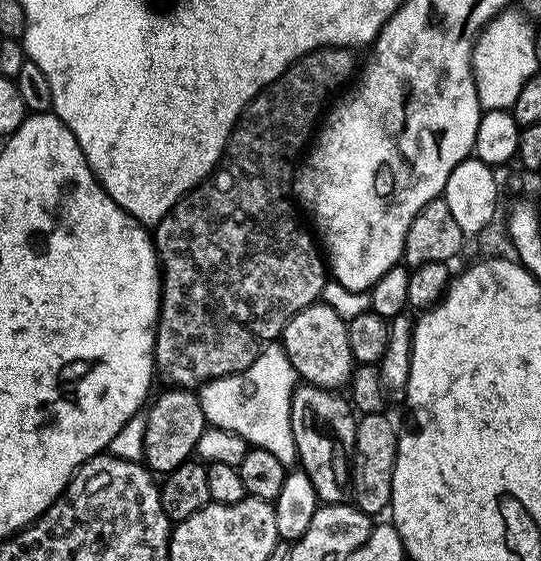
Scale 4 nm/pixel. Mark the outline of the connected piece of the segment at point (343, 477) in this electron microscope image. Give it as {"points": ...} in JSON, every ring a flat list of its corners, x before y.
{"points":[[299,384,292,395,290,422,298,452,296,461,301,472,308,475,315,498,327,505,343,504,348,497,356,424,356,413,349,400,341,392,332,389]]}

